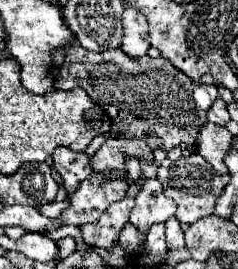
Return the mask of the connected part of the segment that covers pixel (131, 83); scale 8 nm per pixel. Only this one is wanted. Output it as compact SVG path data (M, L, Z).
M75 41L75 45L63 47L59 55L55 55L55 63L59 63L59 71L63 71L63 75L59 75L59 87L67 89L67 81L73 81L71 87L85 89L113 119L113 129L117 129L119 135L141 139L155 131L157 135L163 135L167 149L171 149L171 141L179 141L179 145L185 143L187 149L195 153L199 129L209 121L207 111L219 97L215 85L187 79L187 75L171 67L163 57L133 59L121 49L89 53Z

